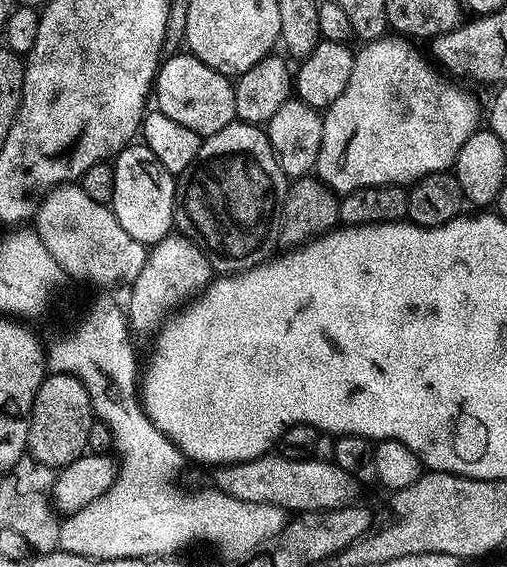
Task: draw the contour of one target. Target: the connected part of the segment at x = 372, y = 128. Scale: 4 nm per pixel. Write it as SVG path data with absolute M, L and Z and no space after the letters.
M383 37L369 40L365 45L360 46L362 48L357 48L352 65L352 77L348 77L348 85L344 85L344 93L340 93L340 97L336 97L336 101L332 101L332 105L325 108L322 115L324 137L320 145L316 175L331 191L339 196L347 195L350 191L364 189L365 187L412 185L417 179L424 178L425 175L431 175L437 171L450 171L460 153L460 145L464 145L464 141L468 141L468 137L472 137L472 133L479 130L477 101L470 95L464 95L458 88L453 88L450 84L445 83L441 79L443 76L433 66L428 67L413 46L417 47L406 37Z

